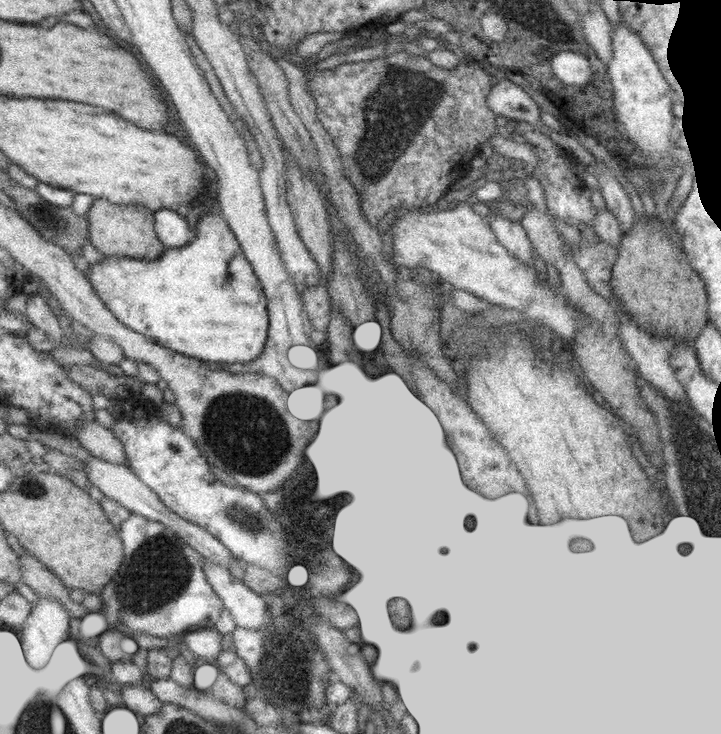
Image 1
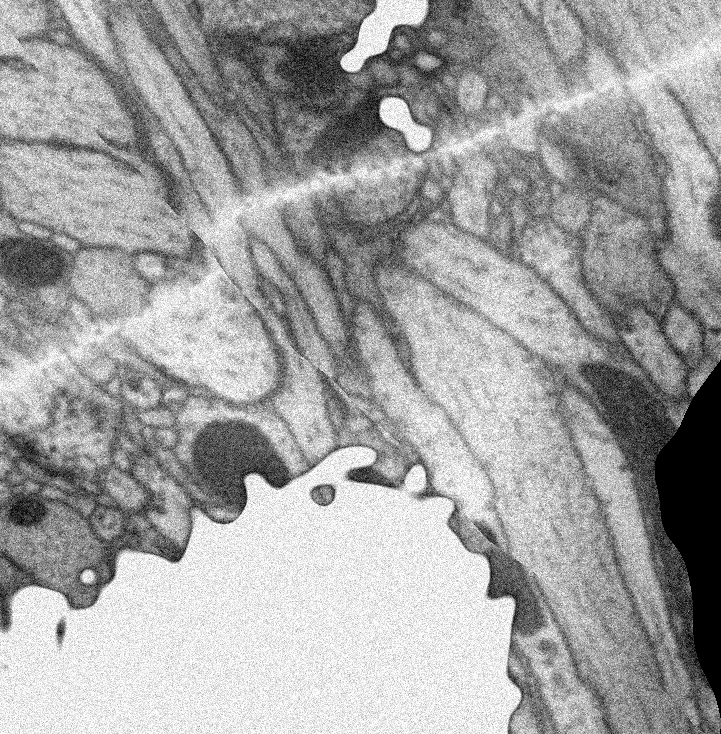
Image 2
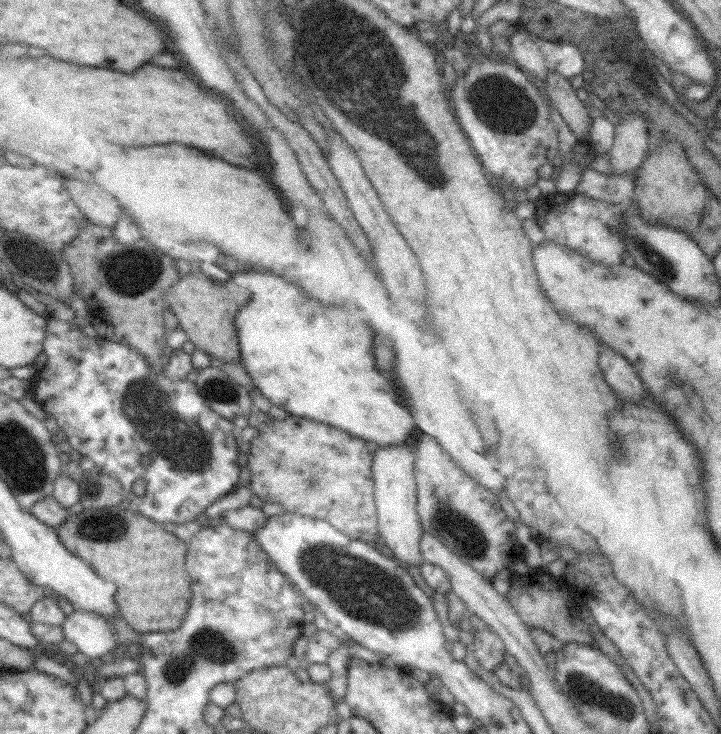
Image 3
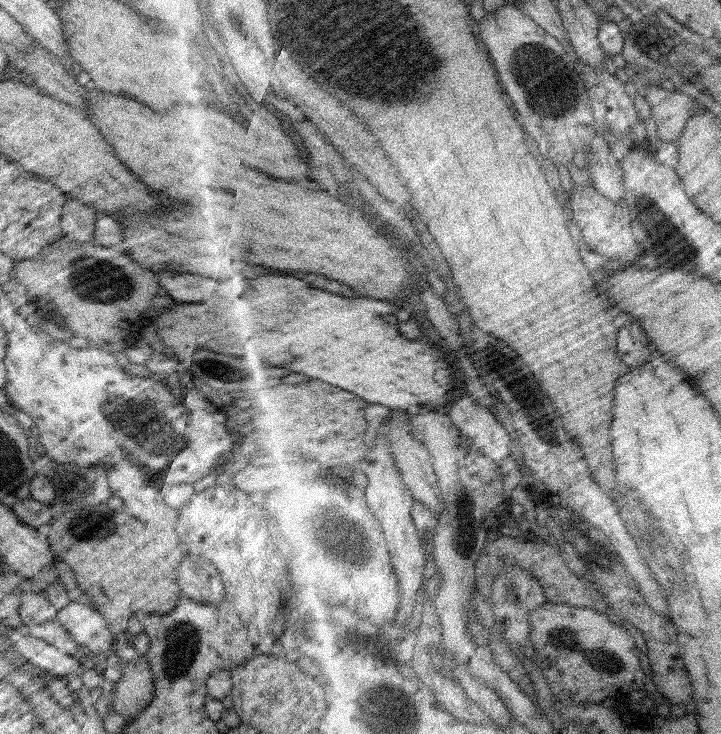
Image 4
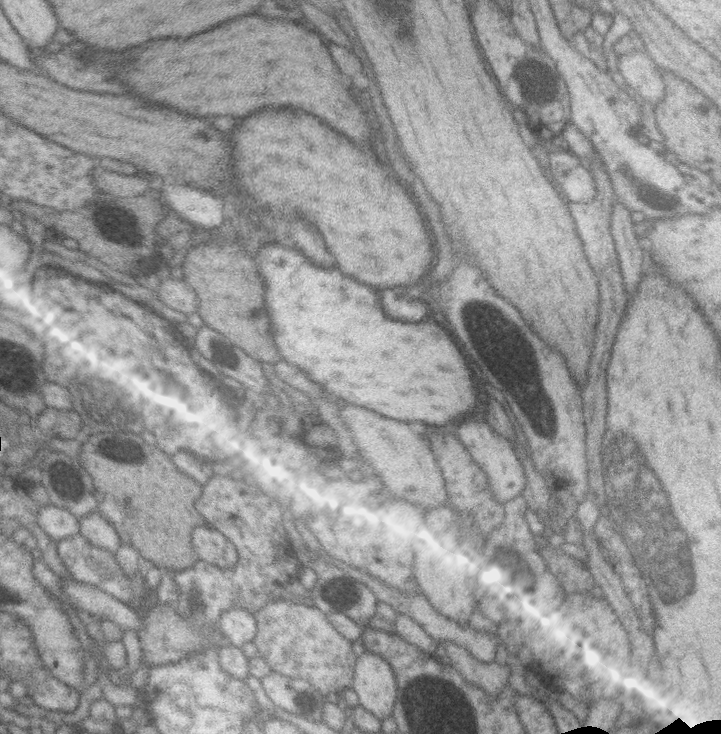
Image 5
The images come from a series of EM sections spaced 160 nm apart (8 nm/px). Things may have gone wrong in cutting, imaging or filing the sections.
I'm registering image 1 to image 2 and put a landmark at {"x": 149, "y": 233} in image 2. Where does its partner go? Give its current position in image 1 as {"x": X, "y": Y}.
{"x": 176, "y": 196}

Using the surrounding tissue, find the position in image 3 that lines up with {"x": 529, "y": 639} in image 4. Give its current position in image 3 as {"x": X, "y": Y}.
{"x": 560, "y": 684}

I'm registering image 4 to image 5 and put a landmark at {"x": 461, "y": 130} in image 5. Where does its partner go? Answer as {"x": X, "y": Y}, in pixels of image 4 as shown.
{"x": 465, "y": 131}

